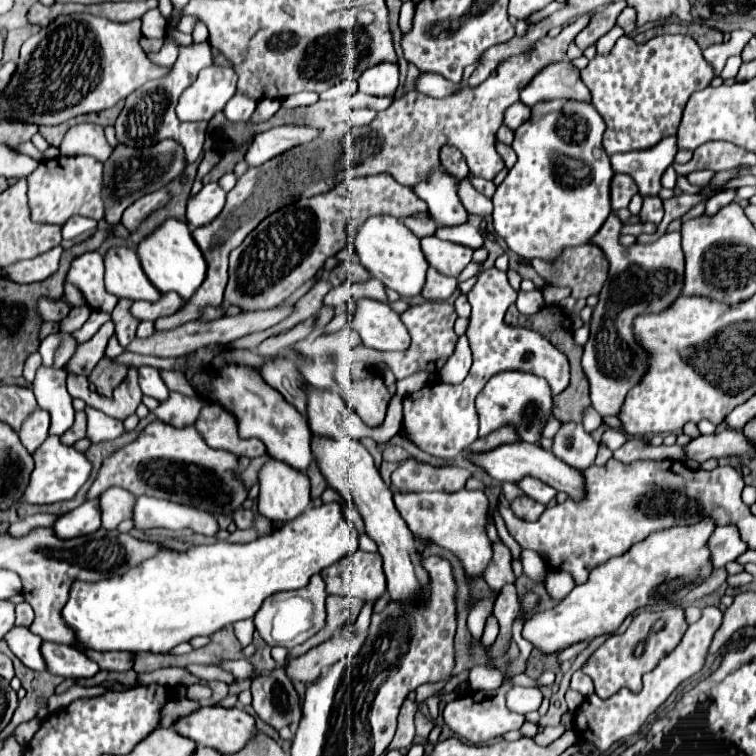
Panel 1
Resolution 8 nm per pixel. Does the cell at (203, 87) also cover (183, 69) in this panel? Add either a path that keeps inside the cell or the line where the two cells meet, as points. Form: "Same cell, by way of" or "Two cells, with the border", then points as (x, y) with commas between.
Two cells, with the border (208, 122), (181, 121), (178, 118), (178, 114), (176, 114), (176, 108), (181, 95), (197, 80), (199, 73), (205, 67), (214, 64)

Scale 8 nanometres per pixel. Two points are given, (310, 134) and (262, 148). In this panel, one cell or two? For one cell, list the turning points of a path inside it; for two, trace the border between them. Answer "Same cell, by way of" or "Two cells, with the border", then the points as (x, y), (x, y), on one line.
Same cell, by way of (278, 136)

